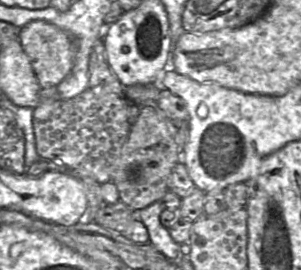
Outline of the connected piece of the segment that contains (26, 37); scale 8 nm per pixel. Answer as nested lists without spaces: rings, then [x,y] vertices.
[[[34,20],[20,28],[18,39],[41,88],[57,86],[71,71],[76,55],[76,44],[73,38],[58,26],[44,20]]]

